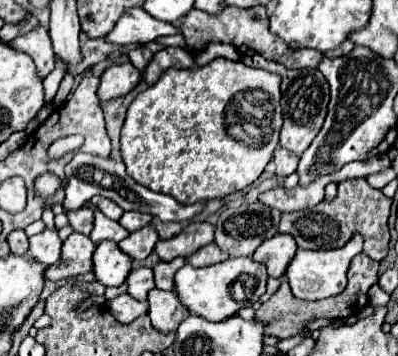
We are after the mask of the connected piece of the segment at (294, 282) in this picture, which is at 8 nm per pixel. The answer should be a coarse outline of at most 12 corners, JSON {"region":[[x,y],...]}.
{"region":[[355,233],[339,249],[297,249],[287,267],[299,299],[327,299],[347,285],[363,249]]}

